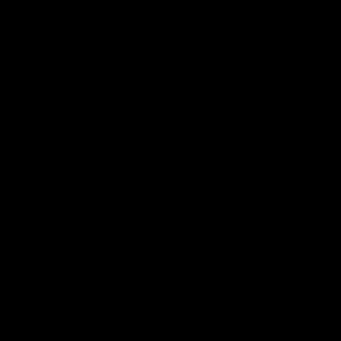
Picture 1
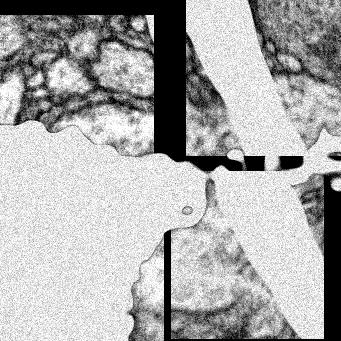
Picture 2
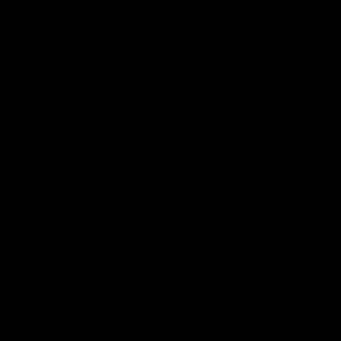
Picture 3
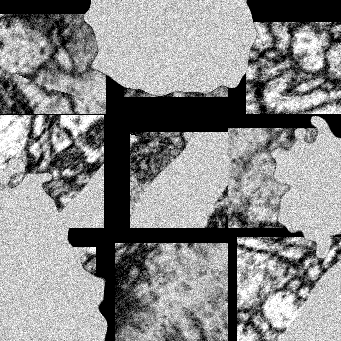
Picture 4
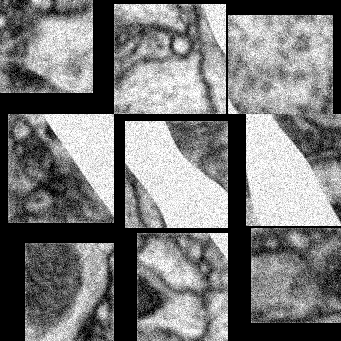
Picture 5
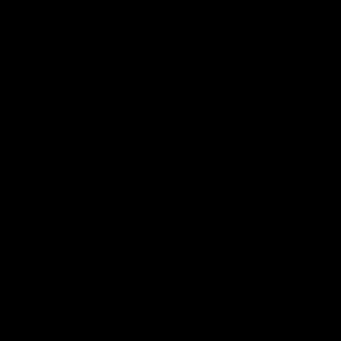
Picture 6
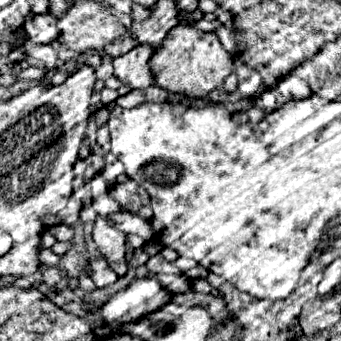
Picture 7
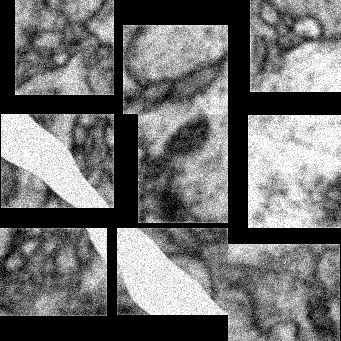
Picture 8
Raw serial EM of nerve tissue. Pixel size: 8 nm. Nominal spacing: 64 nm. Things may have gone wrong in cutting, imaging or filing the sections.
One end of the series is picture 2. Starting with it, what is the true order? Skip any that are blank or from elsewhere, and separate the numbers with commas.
2, 7, 8, 5, 4

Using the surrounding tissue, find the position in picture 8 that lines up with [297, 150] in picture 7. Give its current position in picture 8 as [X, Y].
[283, 120]

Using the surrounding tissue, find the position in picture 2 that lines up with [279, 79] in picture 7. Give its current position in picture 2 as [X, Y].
[277, 47]

